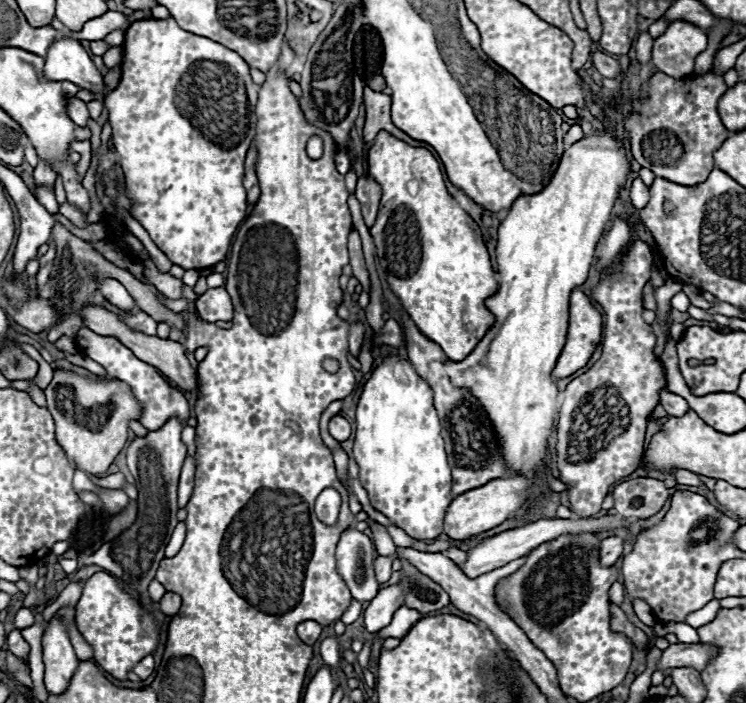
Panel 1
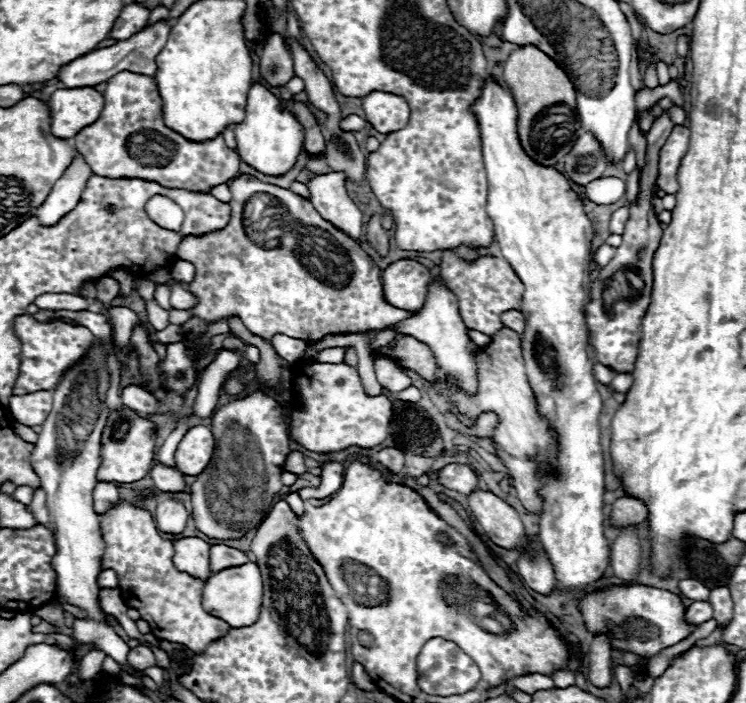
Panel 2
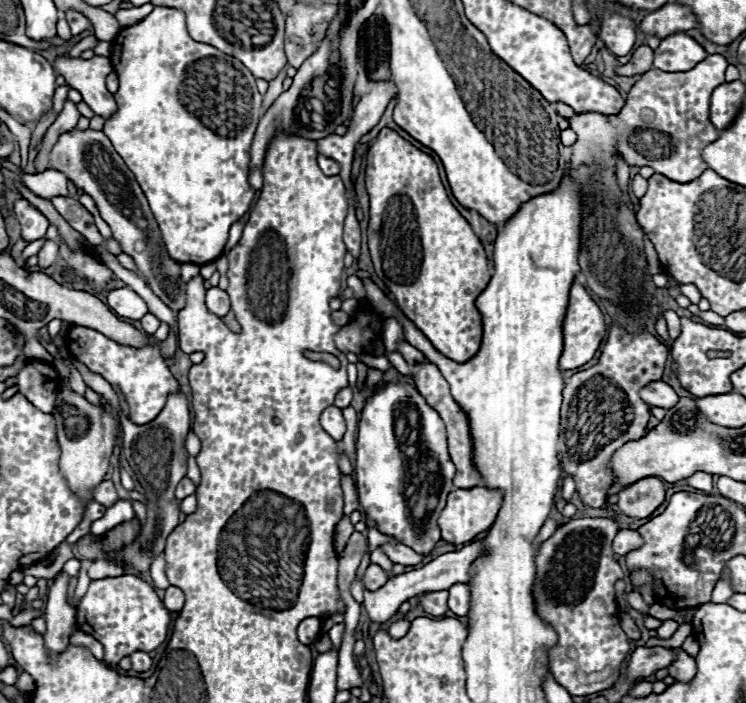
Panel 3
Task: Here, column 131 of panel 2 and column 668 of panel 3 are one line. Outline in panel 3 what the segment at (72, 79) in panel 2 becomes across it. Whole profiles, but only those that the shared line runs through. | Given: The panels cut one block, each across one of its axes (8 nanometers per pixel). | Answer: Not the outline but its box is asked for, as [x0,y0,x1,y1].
[654,32,708,72]

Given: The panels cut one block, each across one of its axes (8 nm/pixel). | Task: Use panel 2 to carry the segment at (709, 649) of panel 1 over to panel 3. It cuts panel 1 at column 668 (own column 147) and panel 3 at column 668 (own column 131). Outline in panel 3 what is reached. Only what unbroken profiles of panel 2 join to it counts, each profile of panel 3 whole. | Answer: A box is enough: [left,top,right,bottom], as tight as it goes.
[624,646,674,684]

